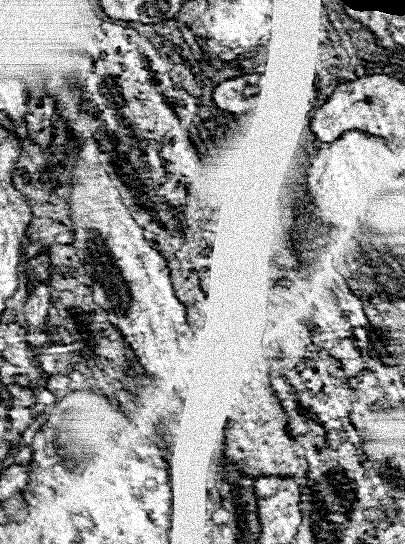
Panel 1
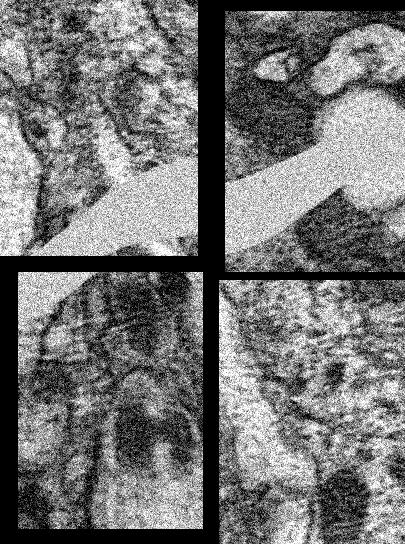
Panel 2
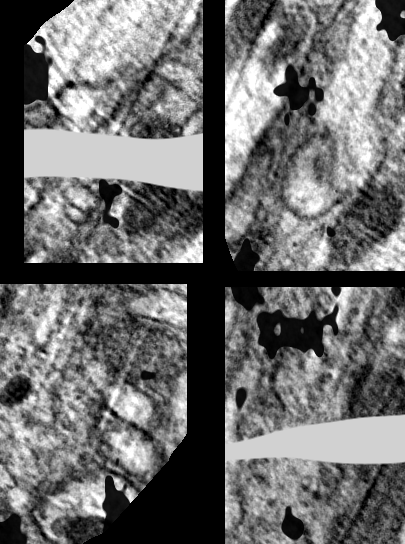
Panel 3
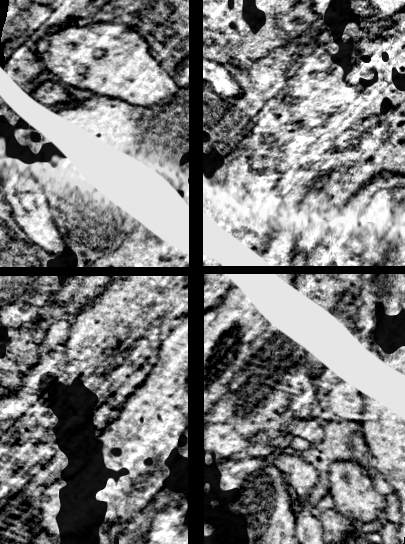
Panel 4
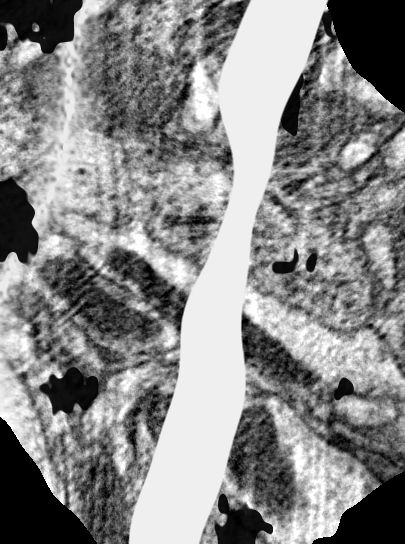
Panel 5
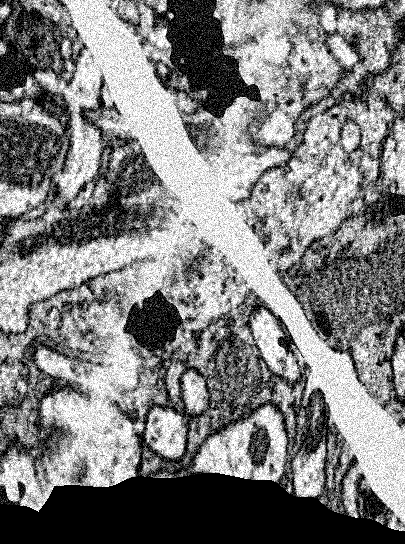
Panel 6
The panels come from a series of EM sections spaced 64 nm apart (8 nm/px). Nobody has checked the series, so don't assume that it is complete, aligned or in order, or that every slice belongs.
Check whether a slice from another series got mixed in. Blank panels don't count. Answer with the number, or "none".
none

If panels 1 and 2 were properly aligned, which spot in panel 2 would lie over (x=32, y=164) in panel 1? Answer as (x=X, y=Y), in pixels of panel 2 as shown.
(x=42, y=114)

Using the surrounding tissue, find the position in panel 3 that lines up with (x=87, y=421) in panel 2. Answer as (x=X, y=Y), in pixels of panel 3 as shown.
(x=41, y=225)

